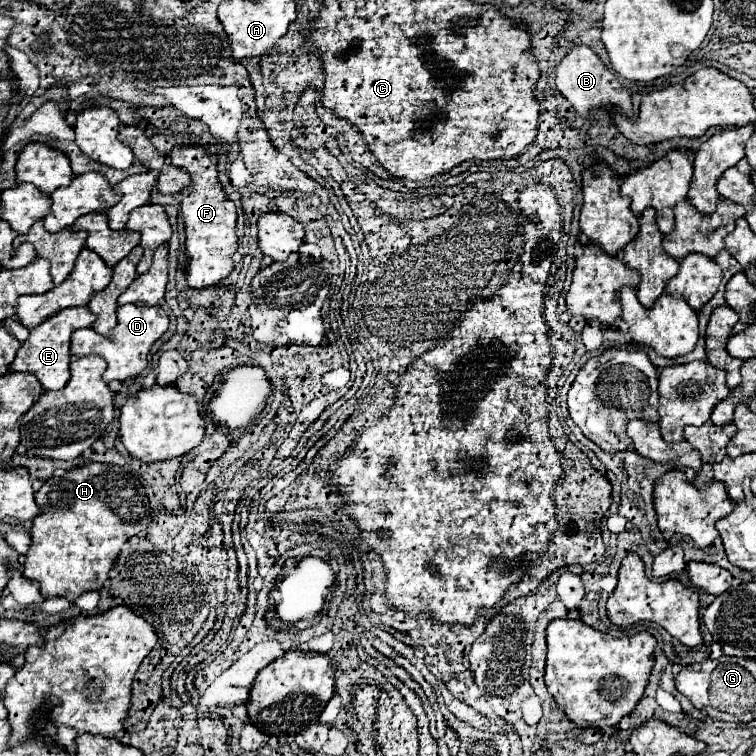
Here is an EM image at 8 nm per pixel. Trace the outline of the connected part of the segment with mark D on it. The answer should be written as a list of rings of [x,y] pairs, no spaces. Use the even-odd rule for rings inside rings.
[[[125,304],[117,310],[117,326],[113,328],[111,336],[101,336],[91,328],[81,328],[73,332],[71,338],[71,354],[73,356],[87,356],[87,354],[99,354],[107,360],[105,370],[105,382],[111,380],[127,380],[139,376],[147,368],[147,354],[155,340],[163,336],[163,332],[169,326],[169,318],[161,306],[137,306],[137,304]]]

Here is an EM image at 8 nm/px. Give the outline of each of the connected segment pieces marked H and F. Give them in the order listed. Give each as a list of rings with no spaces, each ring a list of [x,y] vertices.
[[[87,462],[75,470],[65,472],[61,478],[49,478],[39,492],[35,492],[35,502],[43,510],[33,518],[31,528],[31,548],[27,552],[27,562],[23,576],[37,580],[41,584],[41,594],[63,596],[75,602],[79,594],[87,590],[101,590],[103,582],[109,578],[109,570],[121,552],[121,546],[135,534],[147,530],[151,524],[151,506],[143,484],[125,468],[103,462]]]
[[[175,146],[169,152],[171,164],[185,168],[191,174],[191,184],[181,192],[181,212],[185,218],[187,232],[187,282],[191,288],[207,288],[219,284],[235,268],[233,254],[237,250],[237,210],[235,204],[225,196],[217,180],[217,154],[207,152],[203,146]]]

